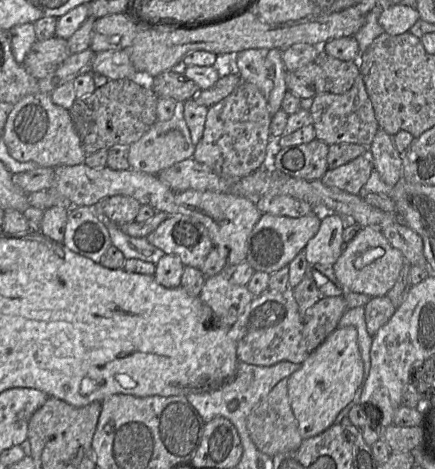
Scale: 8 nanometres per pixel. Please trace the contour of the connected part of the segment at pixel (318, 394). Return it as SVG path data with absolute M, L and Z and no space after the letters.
M354 326L336 328L301 364L301 367L288 377L288 398L298 423L299 434L303 439L316 436L332 424L339 412L354 398L364 374L363 362Z

